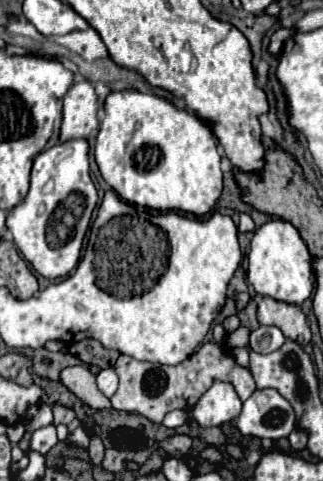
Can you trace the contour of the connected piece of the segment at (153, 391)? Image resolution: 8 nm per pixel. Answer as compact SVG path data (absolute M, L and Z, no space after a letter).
M207 342L201 344L195 354L191 354L185 362L177 366L163 366L163 364L151 364L151 362L139 362L131 356L121 354L115 372L119 376L119 390L111 396L111 404L117 410L125 412L137 412L153 422L163 422L165 414L181 408L181 410L191 410L195 402L205 394L215 380L219 382L231 382L235 386L235 392L241 402L245 402L255 386L253 374L249 368L239 366L231 354L227 354L217 342Z

